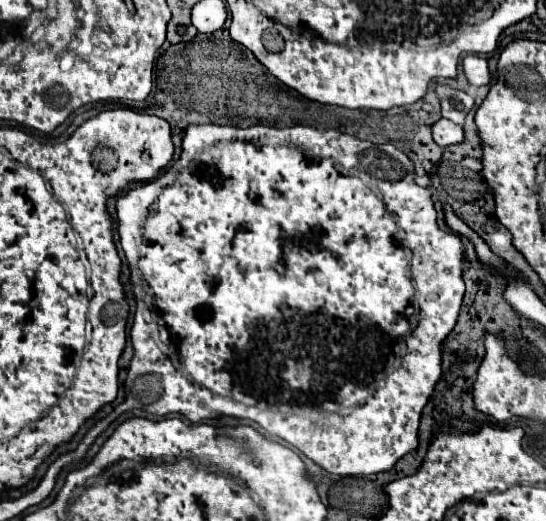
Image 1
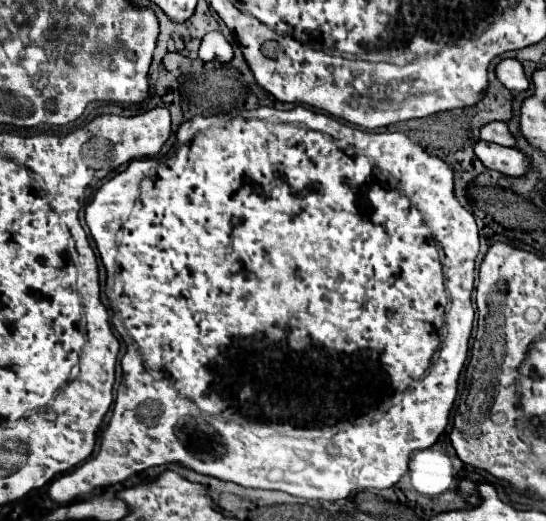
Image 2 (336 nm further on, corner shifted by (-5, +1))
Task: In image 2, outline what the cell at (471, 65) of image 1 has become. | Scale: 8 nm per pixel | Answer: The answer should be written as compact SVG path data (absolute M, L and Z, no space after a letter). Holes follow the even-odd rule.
M504 59L498 67L496 67L496 77L502 81L504 87L508 87L510 91L526 91L530 87L528 77L524 75L522 63L516 59Z

